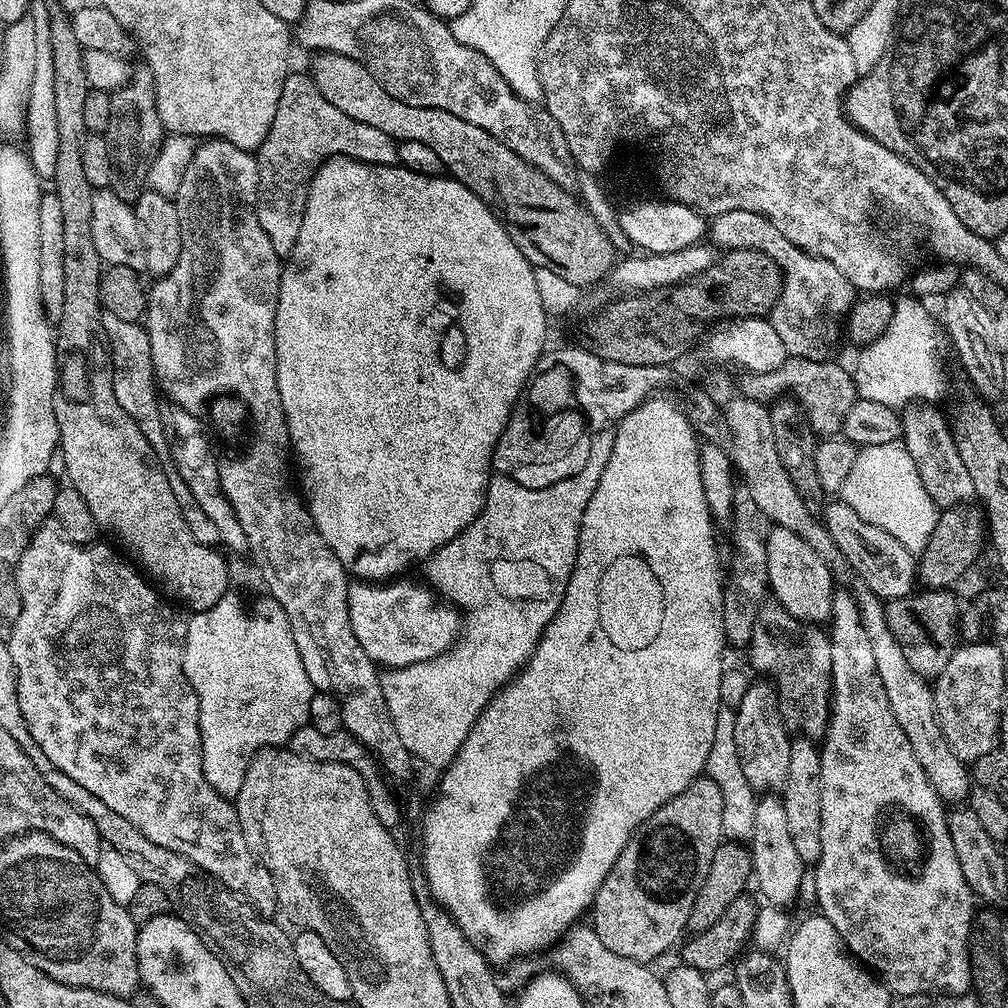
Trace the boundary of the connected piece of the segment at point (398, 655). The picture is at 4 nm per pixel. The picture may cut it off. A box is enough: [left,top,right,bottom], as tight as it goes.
[348,578,462,668]

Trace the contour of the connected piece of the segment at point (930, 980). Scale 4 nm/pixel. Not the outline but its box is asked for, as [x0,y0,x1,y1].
[814,591,978,998]

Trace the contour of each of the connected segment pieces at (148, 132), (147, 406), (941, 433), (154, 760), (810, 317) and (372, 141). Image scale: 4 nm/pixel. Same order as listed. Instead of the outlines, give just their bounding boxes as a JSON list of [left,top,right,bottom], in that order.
[[106,70,166,201],[100,311,170,457],[902,402,976,510],[12,527,278,918],[709,210,856,361],[254,74,398,258]]

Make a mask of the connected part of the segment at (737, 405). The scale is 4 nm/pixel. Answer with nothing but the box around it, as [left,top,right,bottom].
[723,394,850,577]

